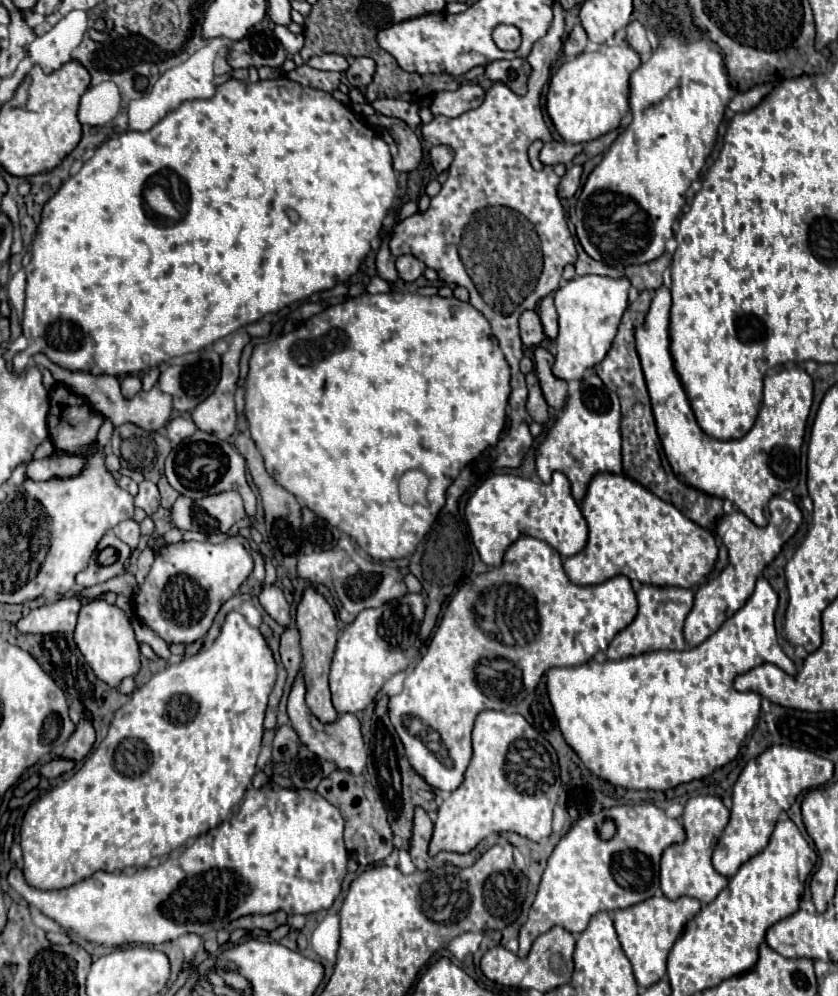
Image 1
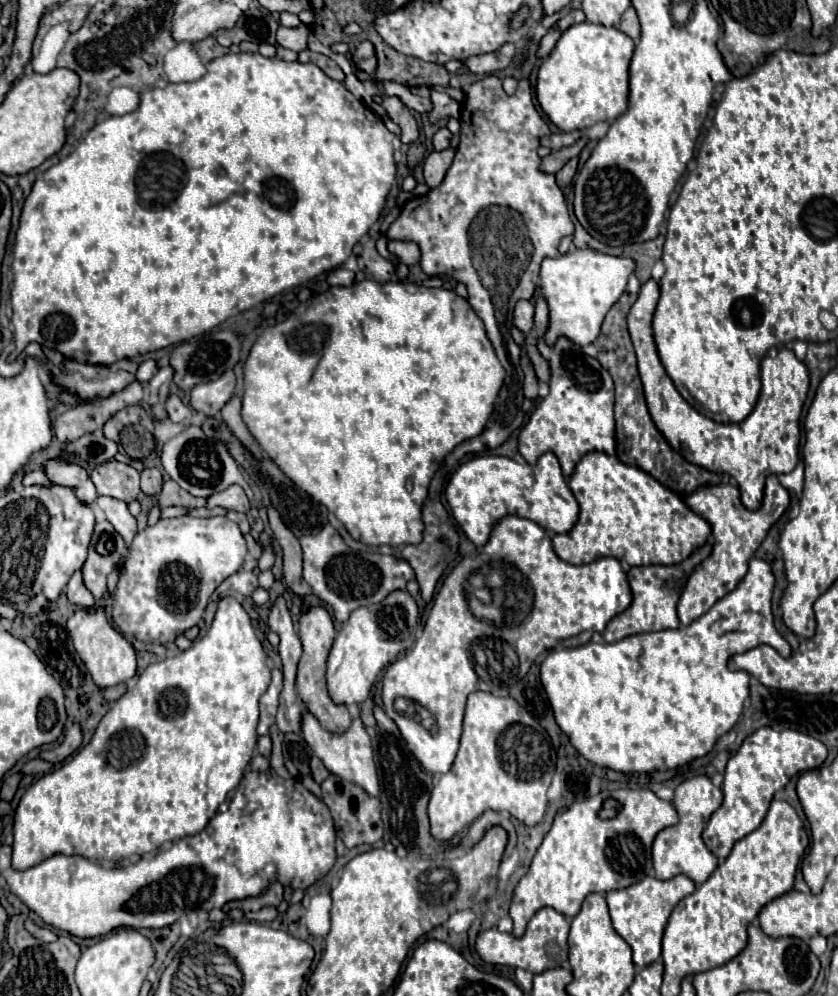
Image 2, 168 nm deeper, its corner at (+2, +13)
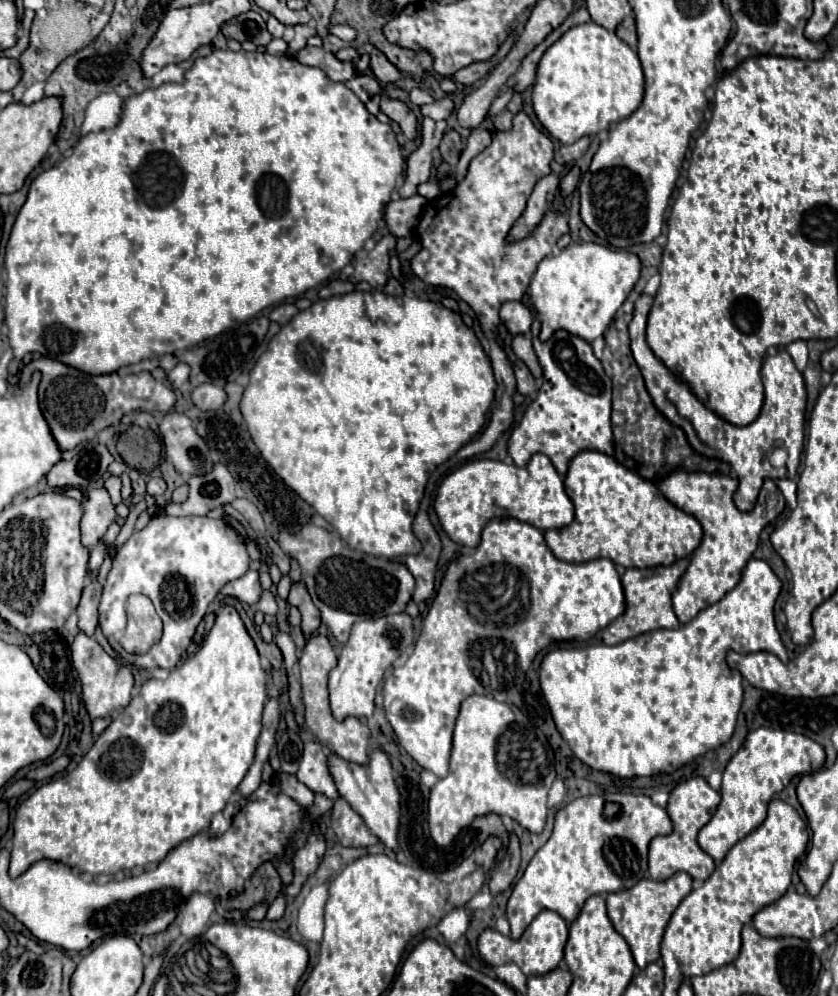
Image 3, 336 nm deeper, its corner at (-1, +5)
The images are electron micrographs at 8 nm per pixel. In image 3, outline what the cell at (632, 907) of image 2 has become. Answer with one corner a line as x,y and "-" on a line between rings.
675,873
667,881
651,881
643,879
635,887
619,893
607,895
607,915
615,927
615,931
629,943
631,953
639,969
645,969
649,963
659,959
659,945
663,939
663,929
675,911
675,905
687,897
693,889
693,879
687,873

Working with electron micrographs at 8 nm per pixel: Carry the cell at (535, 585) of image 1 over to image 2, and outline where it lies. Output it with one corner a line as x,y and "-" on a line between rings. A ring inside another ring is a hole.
506,515
492,527
488,543
480,547
474,557
464,557
444,579
434,597
424,633
416,641
414,649
406,659
394,661
386,669
382,679
384,713
396,721
408,749
426,771
446,773
452,767
460,745
464,705
472,691
482,689
496,695
508,695
504,691
528,673
532,661
544,653
546,647
554,649
562,641
584,631
602,633
606,623
614,615
622,613
630,601
632,591
618,559
600,557
592,563
570,565
554,553
552,541
540,525
518,515
-
396,703
400,705
398,709
-
422,713
432,717
430,725
424,725
426,719

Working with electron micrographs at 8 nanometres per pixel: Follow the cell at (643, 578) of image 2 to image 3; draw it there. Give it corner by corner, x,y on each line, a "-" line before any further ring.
684,558
669,567
653,567
653,569
627,569
627,573
621,577
627,609
621,617
617,617
609,627
603,629
603,643
605,645
619,645
631,637
637,637
639,633
655,631
655,629
679,629
679,619
673,613
671,597
677,589
679,577
687,569
689,559

